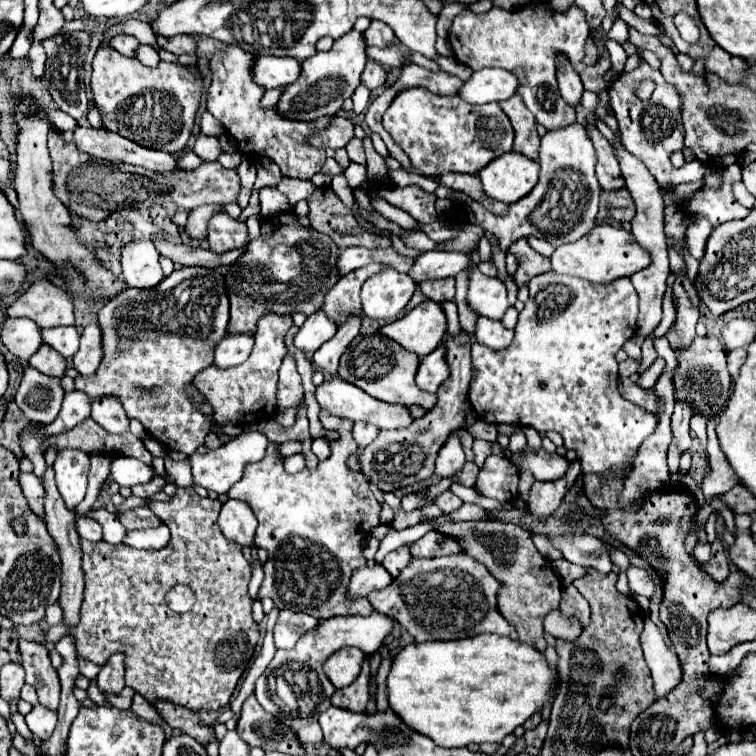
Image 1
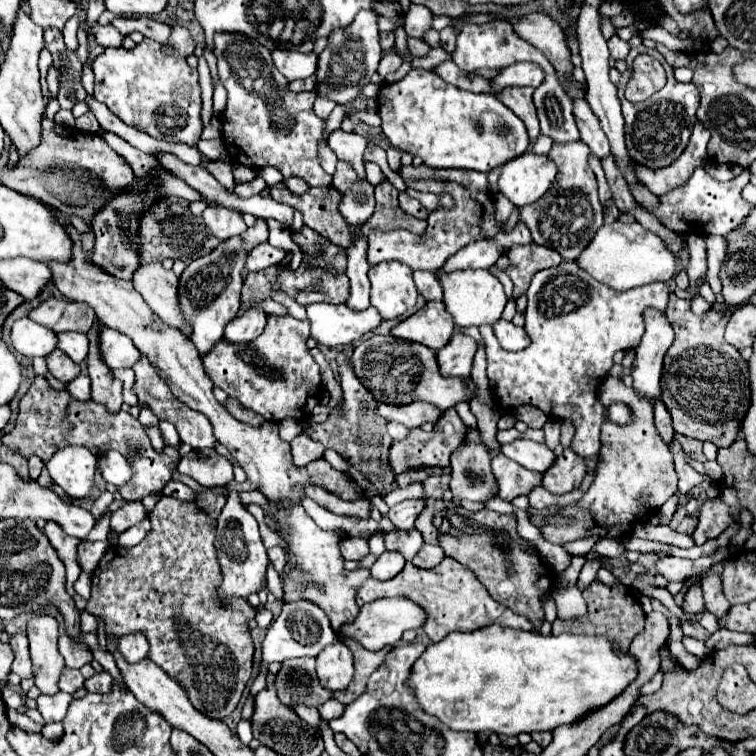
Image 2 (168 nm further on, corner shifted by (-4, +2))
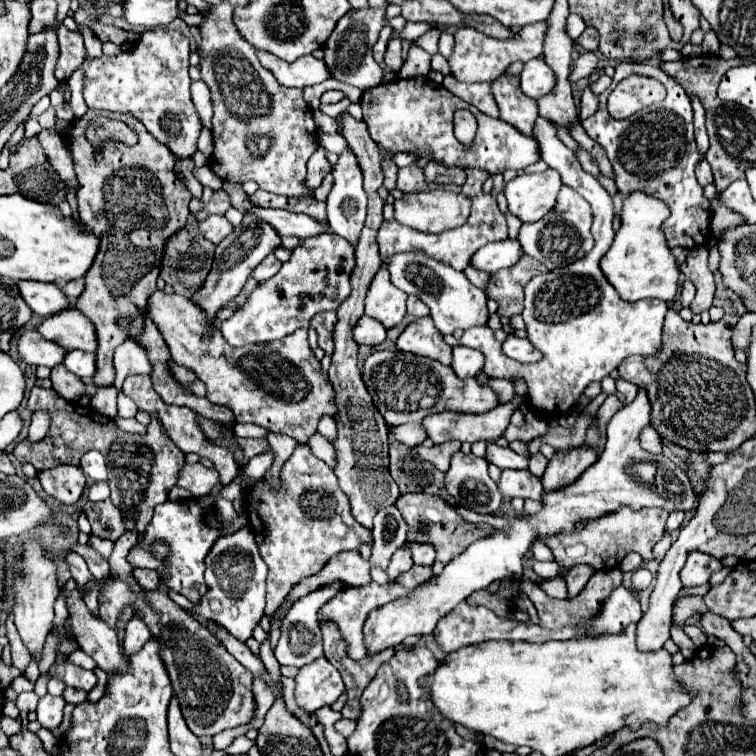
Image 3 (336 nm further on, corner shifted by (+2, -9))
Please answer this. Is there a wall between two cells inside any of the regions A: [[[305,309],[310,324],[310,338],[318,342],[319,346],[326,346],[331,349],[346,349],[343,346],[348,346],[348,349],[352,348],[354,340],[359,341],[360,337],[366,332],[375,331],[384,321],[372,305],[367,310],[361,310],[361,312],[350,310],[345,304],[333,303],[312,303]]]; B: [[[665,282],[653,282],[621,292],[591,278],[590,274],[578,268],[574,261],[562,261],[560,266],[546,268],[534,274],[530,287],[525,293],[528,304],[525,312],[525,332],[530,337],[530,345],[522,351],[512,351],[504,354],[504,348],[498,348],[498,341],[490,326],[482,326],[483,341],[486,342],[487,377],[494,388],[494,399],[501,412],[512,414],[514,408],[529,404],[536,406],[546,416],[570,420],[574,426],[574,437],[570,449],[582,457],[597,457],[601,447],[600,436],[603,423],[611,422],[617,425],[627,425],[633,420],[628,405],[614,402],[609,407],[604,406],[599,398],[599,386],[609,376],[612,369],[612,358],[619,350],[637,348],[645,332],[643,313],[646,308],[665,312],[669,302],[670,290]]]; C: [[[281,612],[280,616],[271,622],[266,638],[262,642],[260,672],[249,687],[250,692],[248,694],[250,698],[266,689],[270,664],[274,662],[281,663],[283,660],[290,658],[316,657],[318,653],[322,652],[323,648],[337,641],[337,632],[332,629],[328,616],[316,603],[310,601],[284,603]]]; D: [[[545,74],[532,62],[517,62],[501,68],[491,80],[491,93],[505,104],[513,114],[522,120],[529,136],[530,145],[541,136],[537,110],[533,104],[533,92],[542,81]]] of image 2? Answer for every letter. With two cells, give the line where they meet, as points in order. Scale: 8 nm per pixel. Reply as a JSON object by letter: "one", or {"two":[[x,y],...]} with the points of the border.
{"A":"one","B":"one","C":"one","D":{"two":[[534,88],[531,86],[506,87],[497,95]]}}

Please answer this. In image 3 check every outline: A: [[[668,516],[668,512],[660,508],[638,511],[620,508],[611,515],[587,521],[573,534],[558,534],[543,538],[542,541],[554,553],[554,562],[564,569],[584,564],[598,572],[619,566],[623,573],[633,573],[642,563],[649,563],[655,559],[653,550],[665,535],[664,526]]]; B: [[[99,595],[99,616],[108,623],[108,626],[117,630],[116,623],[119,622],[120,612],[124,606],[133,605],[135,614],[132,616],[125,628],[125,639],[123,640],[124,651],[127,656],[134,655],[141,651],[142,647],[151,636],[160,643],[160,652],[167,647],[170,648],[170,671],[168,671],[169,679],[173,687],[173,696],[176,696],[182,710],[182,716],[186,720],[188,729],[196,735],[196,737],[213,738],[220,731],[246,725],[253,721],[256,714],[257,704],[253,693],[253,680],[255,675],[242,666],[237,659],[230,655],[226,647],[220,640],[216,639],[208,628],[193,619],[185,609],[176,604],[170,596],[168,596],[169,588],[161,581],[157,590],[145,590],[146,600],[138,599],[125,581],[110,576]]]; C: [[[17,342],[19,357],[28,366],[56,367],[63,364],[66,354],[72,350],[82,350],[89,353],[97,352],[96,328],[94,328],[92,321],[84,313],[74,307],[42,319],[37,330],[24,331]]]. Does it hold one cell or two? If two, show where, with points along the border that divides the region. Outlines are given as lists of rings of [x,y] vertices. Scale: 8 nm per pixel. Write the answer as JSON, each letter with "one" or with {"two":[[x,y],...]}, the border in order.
{"A":{"two":[[643,562],[636,552],[630,552],[619,565]]},"B":{"two":[[135,614],[145,622],[152,635]]},"C":{"two":[[36,330],[45,338],[57,342],[69,351]]}}

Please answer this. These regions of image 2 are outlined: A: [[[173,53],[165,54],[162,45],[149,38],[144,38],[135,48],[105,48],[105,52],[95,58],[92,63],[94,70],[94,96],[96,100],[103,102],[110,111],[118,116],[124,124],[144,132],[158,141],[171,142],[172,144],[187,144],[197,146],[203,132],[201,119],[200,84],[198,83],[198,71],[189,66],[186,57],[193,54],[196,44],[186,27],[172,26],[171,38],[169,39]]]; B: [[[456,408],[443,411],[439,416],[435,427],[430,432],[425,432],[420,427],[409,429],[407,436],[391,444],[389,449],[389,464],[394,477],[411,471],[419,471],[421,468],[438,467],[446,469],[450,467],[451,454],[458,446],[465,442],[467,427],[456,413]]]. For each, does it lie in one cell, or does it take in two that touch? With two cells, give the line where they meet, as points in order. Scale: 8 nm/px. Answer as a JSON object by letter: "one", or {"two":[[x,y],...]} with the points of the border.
{"A":"one","B":"one"}

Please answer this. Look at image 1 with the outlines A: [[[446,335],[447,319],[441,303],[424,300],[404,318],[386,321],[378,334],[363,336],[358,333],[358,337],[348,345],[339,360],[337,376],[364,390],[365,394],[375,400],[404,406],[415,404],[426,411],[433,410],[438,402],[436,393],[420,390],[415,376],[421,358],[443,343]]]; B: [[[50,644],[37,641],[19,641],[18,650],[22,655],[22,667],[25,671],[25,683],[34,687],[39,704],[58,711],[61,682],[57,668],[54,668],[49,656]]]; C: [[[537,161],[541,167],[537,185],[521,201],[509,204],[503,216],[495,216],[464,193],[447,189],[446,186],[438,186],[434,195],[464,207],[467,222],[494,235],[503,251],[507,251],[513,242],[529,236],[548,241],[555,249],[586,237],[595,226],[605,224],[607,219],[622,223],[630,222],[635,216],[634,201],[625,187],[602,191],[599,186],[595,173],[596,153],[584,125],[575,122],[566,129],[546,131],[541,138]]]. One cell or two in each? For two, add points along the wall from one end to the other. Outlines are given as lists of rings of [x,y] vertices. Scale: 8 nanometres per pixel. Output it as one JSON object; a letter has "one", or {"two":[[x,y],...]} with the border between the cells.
{"A":{"two":[[379,333],[392,338],[406,349],[412,350],[420,358]]},"B":"one","C":{"two":[[601,190],[596,214],[597,224]]}}

